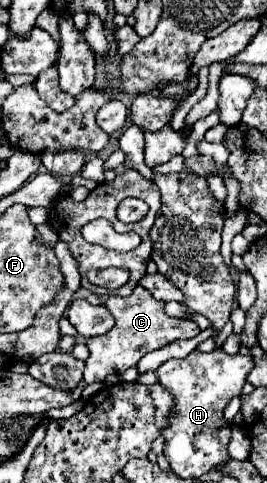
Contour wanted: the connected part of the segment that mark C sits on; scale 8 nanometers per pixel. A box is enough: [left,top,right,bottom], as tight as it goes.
[83,285,201,383]

